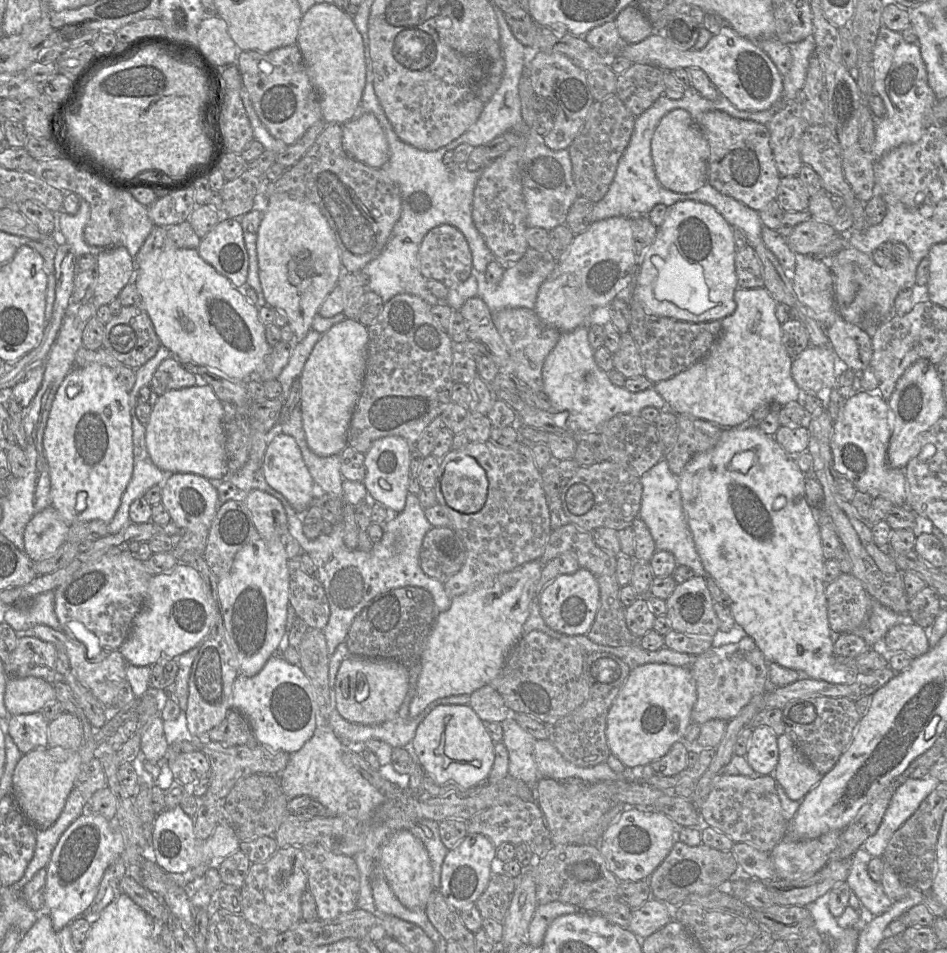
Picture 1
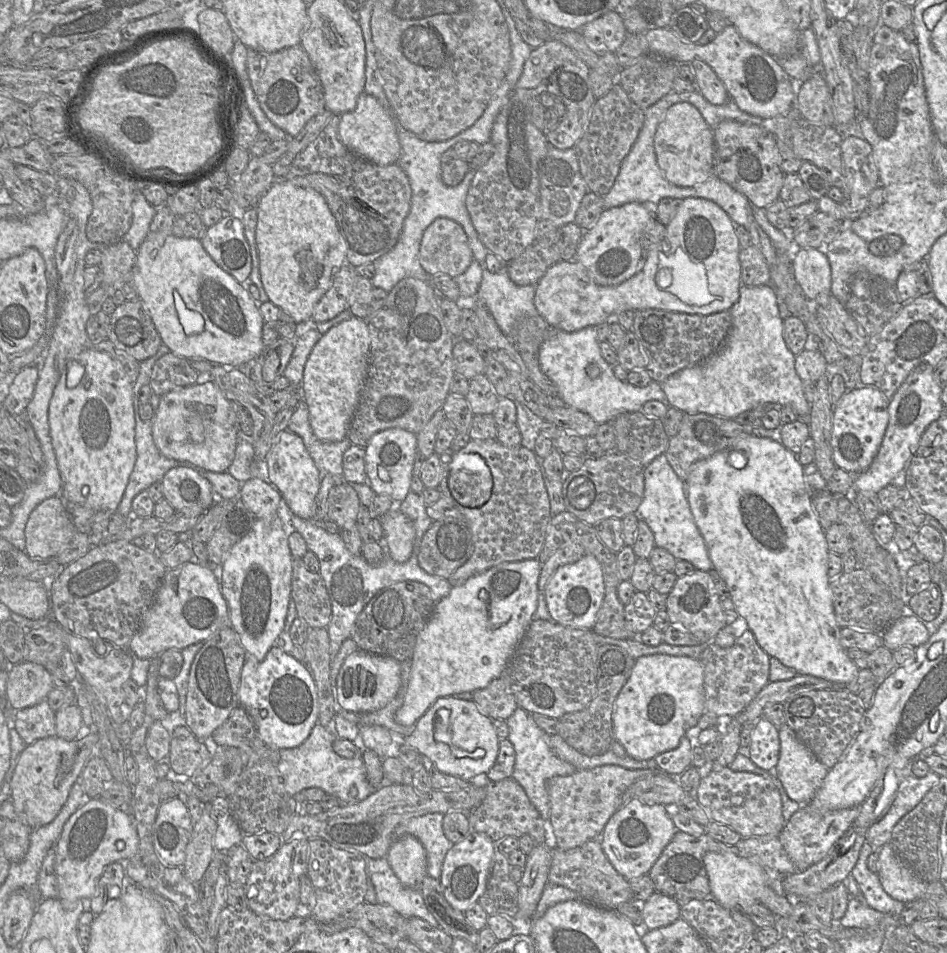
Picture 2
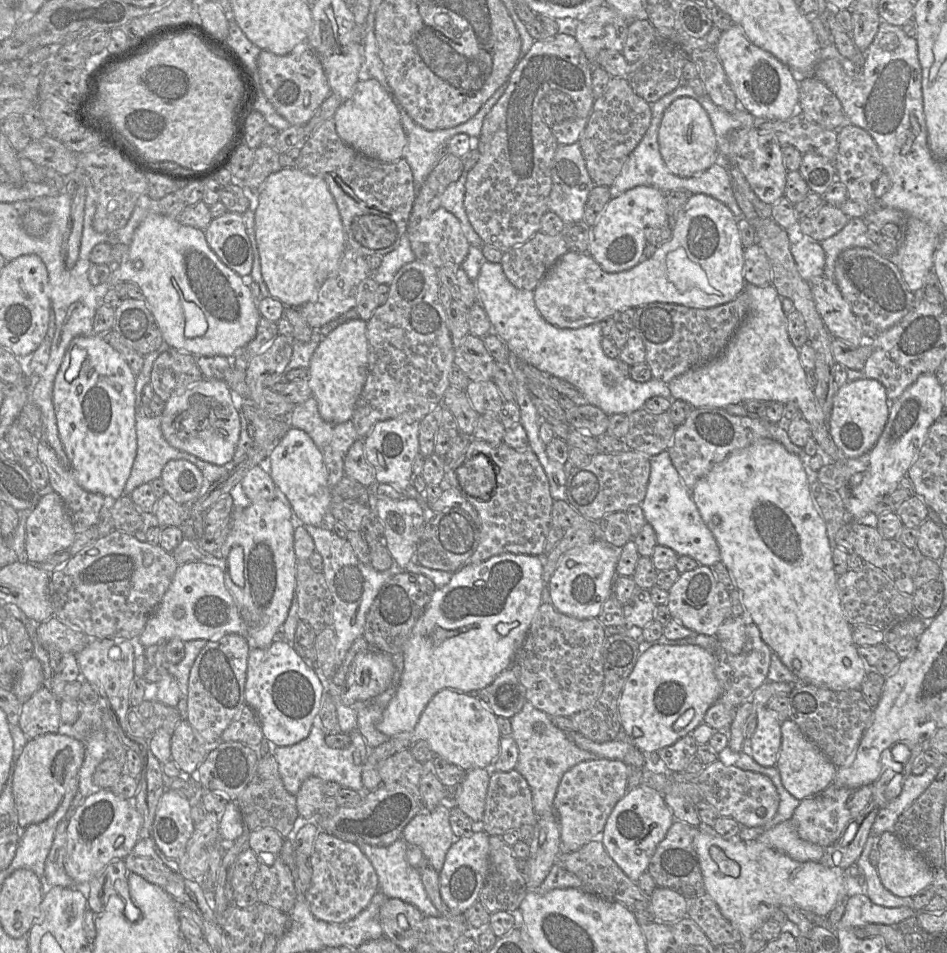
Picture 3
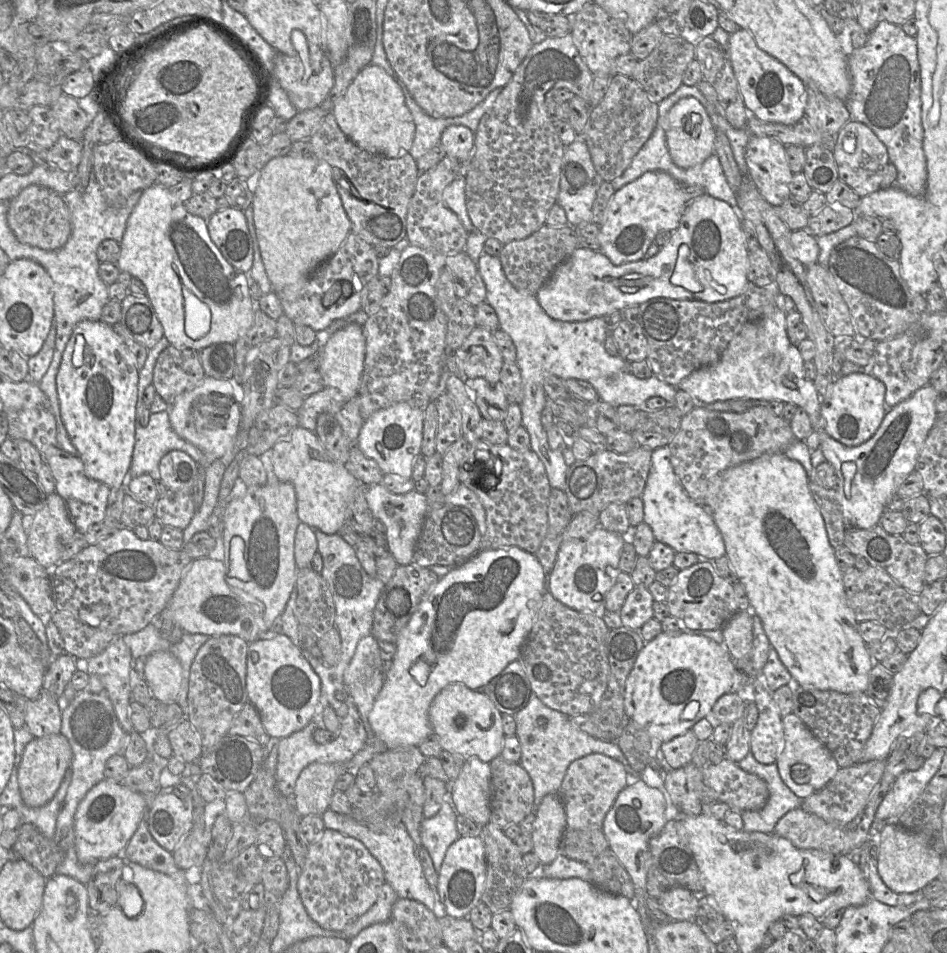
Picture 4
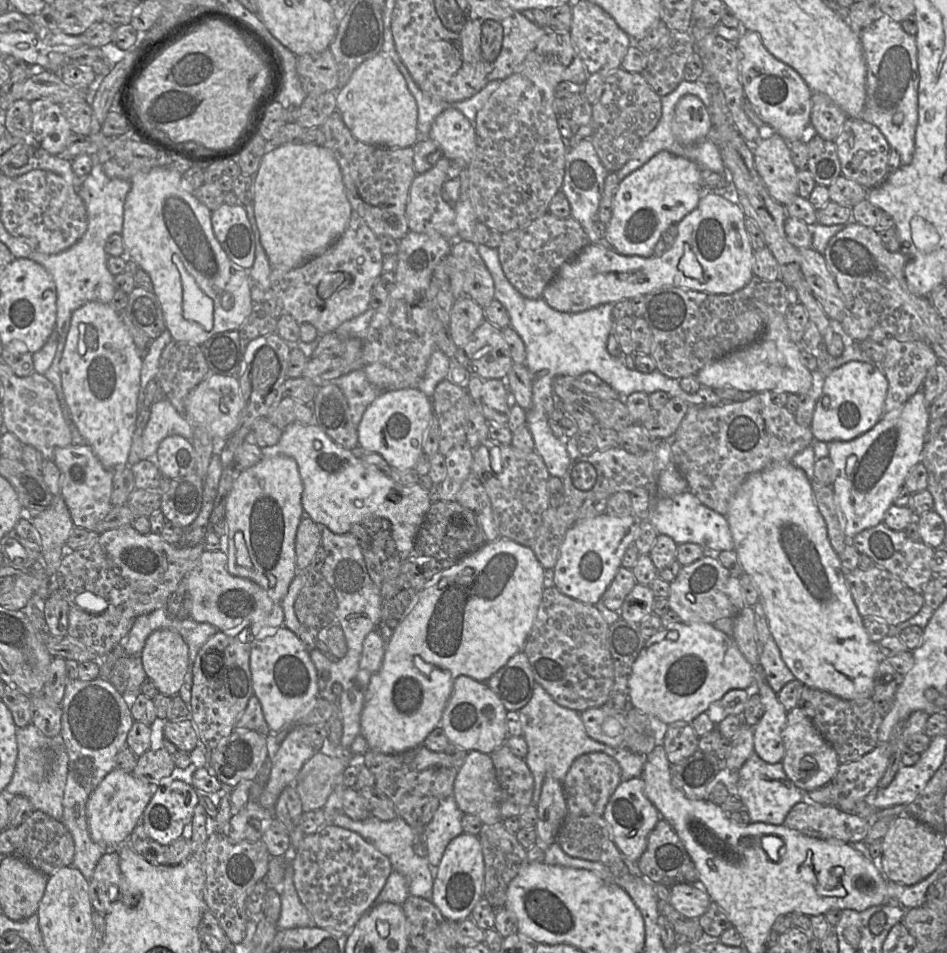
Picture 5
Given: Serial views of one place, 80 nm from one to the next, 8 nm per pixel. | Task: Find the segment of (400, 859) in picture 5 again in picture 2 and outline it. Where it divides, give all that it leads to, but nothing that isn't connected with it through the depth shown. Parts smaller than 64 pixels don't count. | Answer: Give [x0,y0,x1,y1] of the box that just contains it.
[365,857,439,926]

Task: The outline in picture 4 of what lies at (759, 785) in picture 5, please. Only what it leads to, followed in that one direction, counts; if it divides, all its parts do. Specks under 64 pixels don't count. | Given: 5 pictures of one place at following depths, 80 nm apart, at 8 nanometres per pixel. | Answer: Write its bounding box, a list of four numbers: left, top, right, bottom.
[737,751,803,833]

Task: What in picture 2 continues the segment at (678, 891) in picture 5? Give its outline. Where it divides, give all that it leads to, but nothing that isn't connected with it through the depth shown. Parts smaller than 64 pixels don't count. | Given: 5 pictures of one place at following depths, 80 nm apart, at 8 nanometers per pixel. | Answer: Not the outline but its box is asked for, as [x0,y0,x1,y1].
[639,891,681,931]

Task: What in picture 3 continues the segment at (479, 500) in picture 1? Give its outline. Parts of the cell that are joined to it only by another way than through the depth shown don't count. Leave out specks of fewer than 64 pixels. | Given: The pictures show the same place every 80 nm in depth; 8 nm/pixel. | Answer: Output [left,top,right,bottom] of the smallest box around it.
[455,454,496,501]

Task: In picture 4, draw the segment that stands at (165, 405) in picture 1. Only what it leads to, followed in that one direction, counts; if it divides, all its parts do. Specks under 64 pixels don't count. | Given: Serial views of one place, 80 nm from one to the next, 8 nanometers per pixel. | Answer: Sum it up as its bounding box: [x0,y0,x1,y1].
[169,377,241,460]

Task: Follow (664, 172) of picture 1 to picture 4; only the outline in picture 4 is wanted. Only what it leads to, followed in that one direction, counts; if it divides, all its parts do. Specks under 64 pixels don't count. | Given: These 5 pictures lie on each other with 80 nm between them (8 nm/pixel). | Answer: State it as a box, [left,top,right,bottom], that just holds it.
[666,97,715,168]

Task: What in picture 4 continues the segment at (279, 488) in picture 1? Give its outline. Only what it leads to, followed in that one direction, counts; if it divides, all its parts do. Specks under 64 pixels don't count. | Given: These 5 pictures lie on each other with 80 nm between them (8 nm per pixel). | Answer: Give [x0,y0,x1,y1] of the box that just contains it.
[272,427,357,534]

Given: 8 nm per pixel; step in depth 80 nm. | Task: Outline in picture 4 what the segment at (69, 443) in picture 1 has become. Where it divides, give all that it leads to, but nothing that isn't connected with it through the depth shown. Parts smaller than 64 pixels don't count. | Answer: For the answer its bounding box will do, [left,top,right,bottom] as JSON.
[56,320,139,488]

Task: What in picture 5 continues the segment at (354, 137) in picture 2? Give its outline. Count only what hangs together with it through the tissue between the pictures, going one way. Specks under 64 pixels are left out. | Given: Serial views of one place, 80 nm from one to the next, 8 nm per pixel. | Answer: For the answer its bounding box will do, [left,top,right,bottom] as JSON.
[336,51,418,148]

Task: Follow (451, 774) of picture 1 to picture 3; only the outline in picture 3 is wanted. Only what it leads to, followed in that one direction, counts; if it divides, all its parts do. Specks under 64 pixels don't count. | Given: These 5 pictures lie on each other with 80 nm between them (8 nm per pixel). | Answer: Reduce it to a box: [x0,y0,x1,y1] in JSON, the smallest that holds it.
[367,688,502,771]

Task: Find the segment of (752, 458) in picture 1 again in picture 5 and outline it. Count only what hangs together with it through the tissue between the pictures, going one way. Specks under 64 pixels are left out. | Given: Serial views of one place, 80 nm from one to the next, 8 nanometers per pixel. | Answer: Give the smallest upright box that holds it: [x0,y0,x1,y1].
[726,462,882,700]

